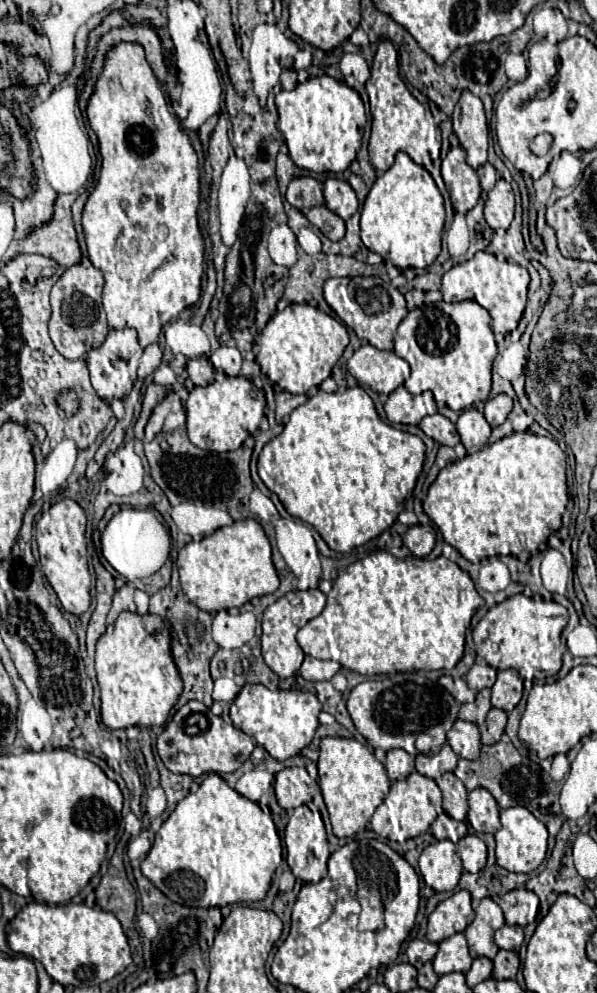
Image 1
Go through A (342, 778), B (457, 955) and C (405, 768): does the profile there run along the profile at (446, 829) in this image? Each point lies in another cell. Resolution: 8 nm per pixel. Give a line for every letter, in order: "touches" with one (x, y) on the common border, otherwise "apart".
A: apart
B: apart
C: apart

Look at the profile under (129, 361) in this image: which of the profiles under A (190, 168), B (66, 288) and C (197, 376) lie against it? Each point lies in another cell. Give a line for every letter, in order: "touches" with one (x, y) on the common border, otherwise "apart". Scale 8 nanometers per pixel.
A: touches (136, 334)
B: touches (98, 346)
C: apart

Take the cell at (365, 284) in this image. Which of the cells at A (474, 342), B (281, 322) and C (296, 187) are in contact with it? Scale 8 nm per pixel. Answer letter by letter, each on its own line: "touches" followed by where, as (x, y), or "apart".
A: touches (396, 328)
B: touches (343, 323)
C: apart

